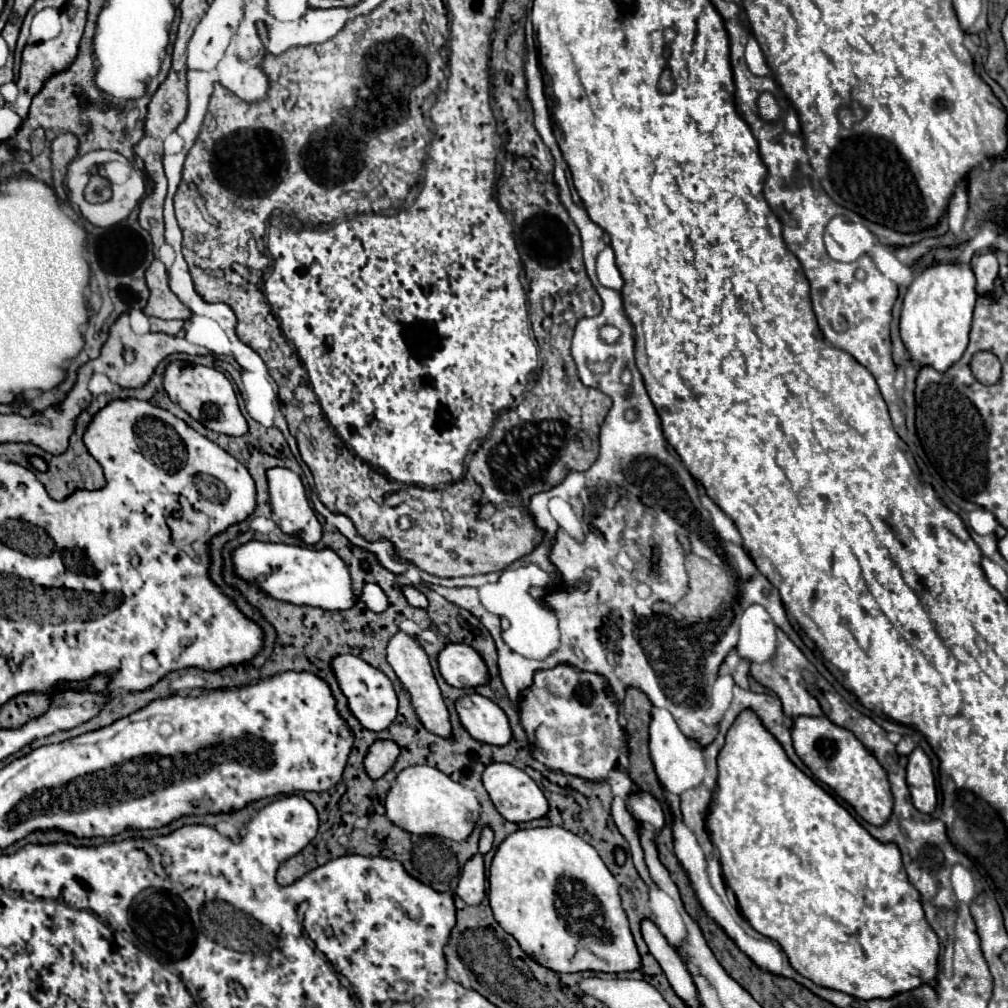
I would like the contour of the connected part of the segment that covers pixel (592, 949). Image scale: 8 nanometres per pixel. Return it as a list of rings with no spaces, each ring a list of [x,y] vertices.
[[[559,826],[517,830],[497,848],[489,870],[489,904],[495,920],[541,966],[553,972],[633,972],[641,968],[629,920],[621,908],[619,886],[601,856],[583,838]]]

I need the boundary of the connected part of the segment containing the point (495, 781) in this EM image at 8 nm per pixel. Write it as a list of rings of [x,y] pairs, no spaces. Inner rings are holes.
[[[489,764],[483,774],[483,786],[487,788],[497,812],[509,822],[529,822],[543,818],[549,812],[549,802],[543,796],[541,788],[519,768],[511,764]]]

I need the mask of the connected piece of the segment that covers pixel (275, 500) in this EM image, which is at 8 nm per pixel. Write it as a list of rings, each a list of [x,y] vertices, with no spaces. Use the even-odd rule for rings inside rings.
[[[273,468],[267,474],[273,518],[285,534],[299,536],[305,544],[321,540],[321,524],[309,506],[301,478],[287,468]]]

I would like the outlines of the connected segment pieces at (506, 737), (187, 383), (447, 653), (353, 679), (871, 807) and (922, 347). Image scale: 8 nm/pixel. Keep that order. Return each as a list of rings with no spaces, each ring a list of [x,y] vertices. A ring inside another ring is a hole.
[[[467,694],[457,700],[457,712],[461,724],[473,738],[493,746],[505,746],[511,742],[513,732],[505,712],[481,694]]]
[[[173,362],[167,366],[165,376],[163,376],[163,386],[165,392],[173,402],[177,402],[191,418],[201,422],[205,428],[227,434],[227,436],[243,436],[247,434],[249,426],[247,420],[243,418],[237,396],[233,390],[233,384],[227,380],[227,376],[215,368],[205,368],[205,366],[191,366],[191,364],[179,364]]]
[[[449,644],[439,654],[439,670],[455,688],[477,688],[489,684],[485,660],[467,644]]]
[[[351,654],[337,656],[333,660],[333,670],[335,670],[335,676],[339,680],[343,694],[349,700],[349,708],[351,708],[353,716],[367,730],[373,730],[373,732],[385,730],[395,720],[395,716],[397,716],[397,696],[395,696],[391,680],[381,670],[369,666],[367,662],[363,662],[357,656],[351,656]]]
[[[799,716],[791,728],[793,748],[803,764],[837,796],[841,796],[847,804],[855,808],[855,812],[873,826],[883,826],[893,810],[893,796],[889,794],[889,780],[885,778],[885,770],[877,766],[877,760],[853,734],[845,728],[835,726],[827,718],[805,718]]]
[[[971,264],[929,266],[915,276],[903,298],[899,324],[909,358],[919,366],[931,366],[937,372],[951,368],[967,348],[975,300],[975,274]]]

